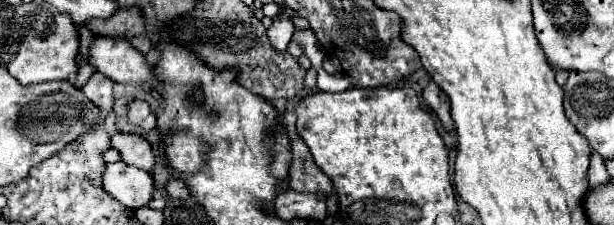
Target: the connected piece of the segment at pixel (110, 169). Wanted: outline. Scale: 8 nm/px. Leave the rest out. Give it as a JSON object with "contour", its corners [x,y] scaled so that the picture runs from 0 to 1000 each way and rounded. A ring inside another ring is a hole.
{"contour":[[[199,716],[173,724],[166,760],[166,831],[182,884],[192,884],[202,920],[212,929],[235,920],[251,867],[244,778]]]}

